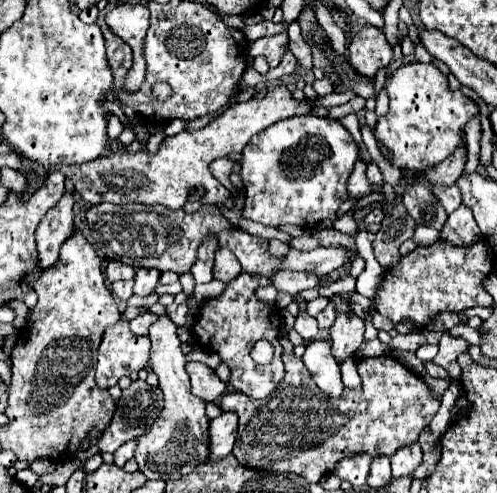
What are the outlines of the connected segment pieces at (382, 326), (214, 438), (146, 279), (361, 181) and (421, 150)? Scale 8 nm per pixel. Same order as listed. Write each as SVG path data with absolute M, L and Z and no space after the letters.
M375 306L369 310L369 316L373 318L373 324L375 324L377 330L391 330L391 328L393 328L393 322L387 320L385 316L381 316L381 314L375 310Z
M223 412L215 420L209 422L209 436L211 436L211 452L209 462L223 460L235 444L237 438L237 416L233 412Z
M139 268L137 276L135 276L133 292L137 296L149 296L155 290L155 286L159 284L159 276L161 276L161 272L155 268Z
M361 160L355 164L351 178L349 178L349 196L365 198L365 196L371 194L371 182L365 176L365 168L367 168L367 164L361 162Z
M433 64L401 66L391 78L385 80L385 90L393 100L387 116L377 120L375 136L391 150L391 164L397 168L421 172L443 162L461 144L461 134L469 118L479 114L479 106L459 90L451 90L447 76Z

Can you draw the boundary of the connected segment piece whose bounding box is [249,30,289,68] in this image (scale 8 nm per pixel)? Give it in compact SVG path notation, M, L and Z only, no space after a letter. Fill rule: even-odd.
M287 30L269 36L269 38L259 38L249 46L249 56L257 58L257 56L265 56L271 68L277 68L283 54L287 52L287 44L289 44L289 36Z

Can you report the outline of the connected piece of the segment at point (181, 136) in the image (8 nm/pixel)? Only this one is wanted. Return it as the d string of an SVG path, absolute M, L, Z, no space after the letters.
M279 84L279 86L271 86L263 98L251 98L247 102L237 102L229 106L221 116L217 116L211 124L203 126L201 130L195 130L195 132L183 130L171 138L165 138L157 154L149 154L149 152L109 154L85 164L59 166L57 170L61 170L67 178L73 180L75 190L89 204L139 202L139 204L161 204L171 210L177 210L177 208L183 208L183 204L189 200L191 190L197 186L203 186L205 192L213 192L215 204L227 202L229 190L223 188L213 178L213 174L209 172L209 164L221 156L243 152L249 138L265 130L267 126L291 116L305 116L309 112L311 112L311 104L295 100L293 94L287 90L287 86Z

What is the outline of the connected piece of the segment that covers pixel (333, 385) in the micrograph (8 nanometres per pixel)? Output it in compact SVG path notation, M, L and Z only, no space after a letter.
M317 338L307 342L303 362L307 370L311 372L315 384L319 390L323 390L327 396L341 396L343 382L337 360L331 356L331 342L325 338Z

